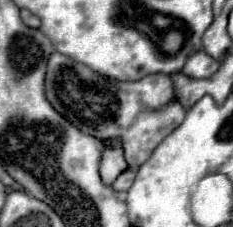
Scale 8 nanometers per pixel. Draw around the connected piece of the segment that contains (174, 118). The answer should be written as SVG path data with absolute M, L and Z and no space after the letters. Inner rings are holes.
M53 53L47 63L45 97L69 123L79 127L85 135L93 135L103 143L119 139L129 169L139 169L151 151L183 121L185 109L175 99L171 77L163 73L147 75L139 81L123 83L107 79L89 67L75 63L67 55Z

